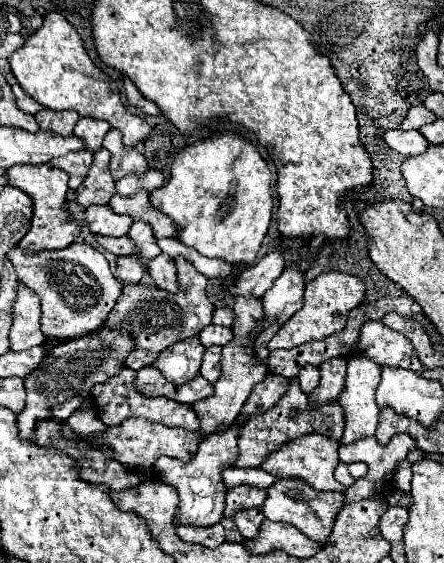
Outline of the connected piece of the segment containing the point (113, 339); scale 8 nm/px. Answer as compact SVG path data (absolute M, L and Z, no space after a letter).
M102 327L94 335L58 343L48 353L48 357L42 359L40 367L26 377L26 407L18 415L18 429L22 433L22 439L30 439L34 421L38 417L54 417L56 421L66 421L90 395L92 385L108 381L122 371L124 361L134 351L134 347L134 337L130 337L130 333L126 333L124 329L114 327Z

